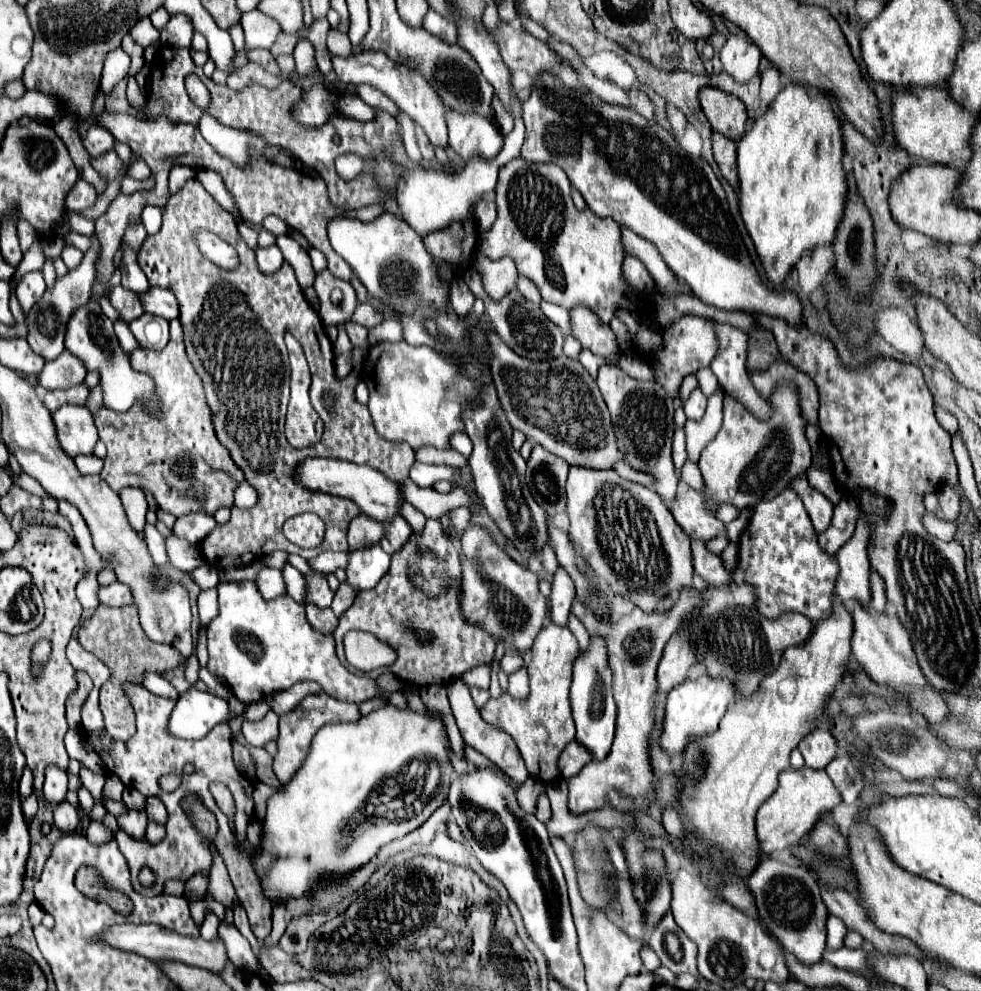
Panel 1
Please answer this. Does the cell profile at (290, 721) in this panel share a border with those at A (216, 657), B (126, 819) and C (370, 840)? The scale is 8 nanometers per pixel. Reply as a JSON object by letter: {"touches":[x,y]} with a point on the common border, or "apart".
{"A":{"touches":[337,698]},"B":"apart","C":{"touches":[312,739]}}

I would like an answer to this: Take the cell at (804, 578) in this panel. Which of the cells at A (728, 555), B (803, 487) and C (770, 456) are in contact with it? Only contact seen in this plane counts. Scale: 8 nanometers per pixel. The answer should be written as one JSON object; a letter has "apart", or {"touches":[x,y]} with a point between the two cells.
{"A":{"touches":[737,557]},"B":{"touches":[804,509]},"C":{"touches":[771,498]}}

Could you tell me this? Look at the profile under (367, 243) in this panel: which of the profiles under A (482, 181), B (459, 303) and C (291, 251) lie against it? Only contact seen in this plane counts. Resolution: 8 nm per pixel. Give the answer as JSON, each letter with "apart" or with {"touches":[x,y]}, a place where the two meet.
{"A":{"touches":[412,227]},"B":{"touches":[449,292]},"C":"apart"}

